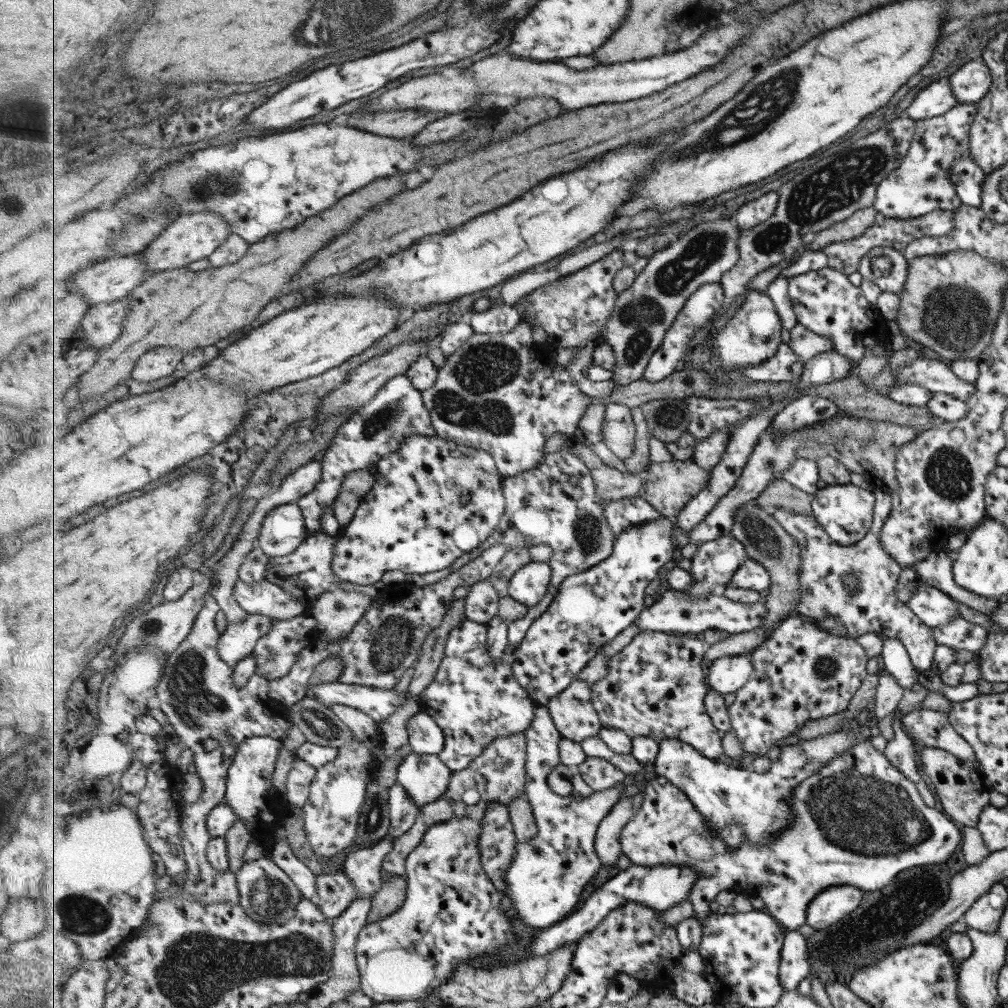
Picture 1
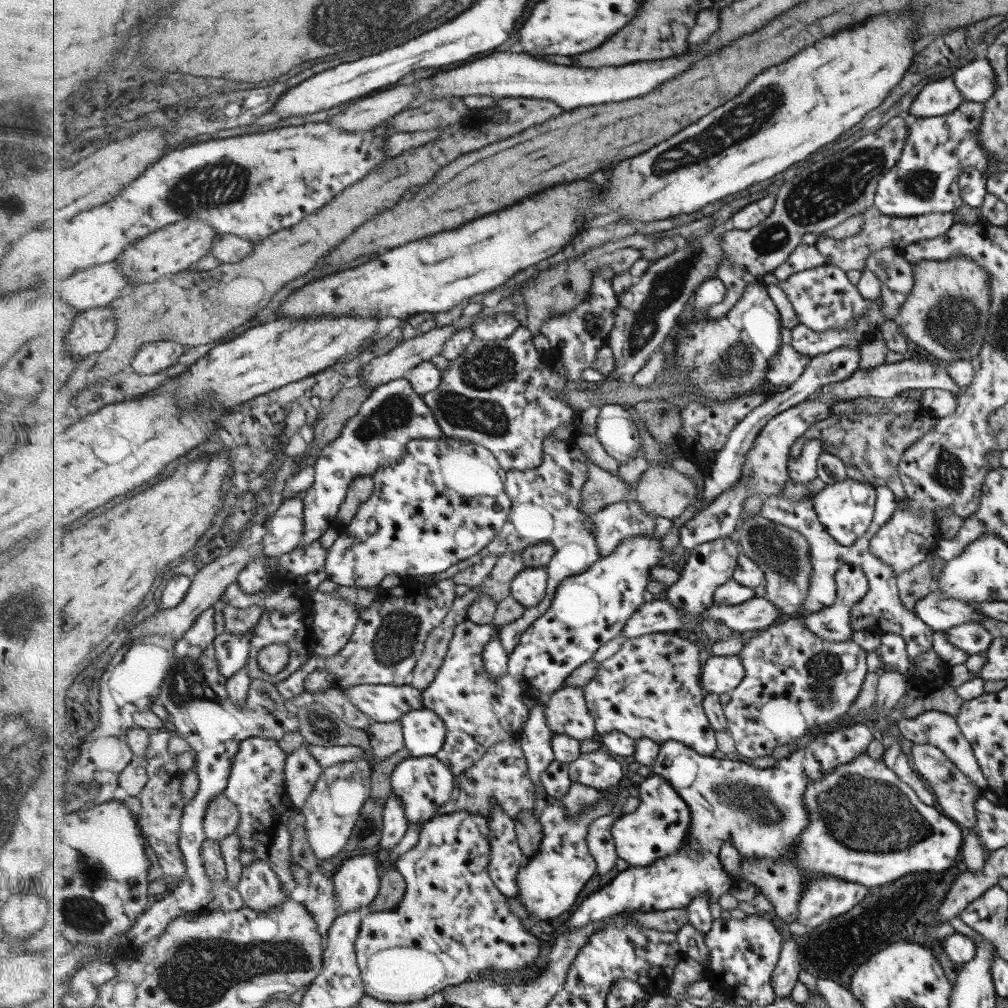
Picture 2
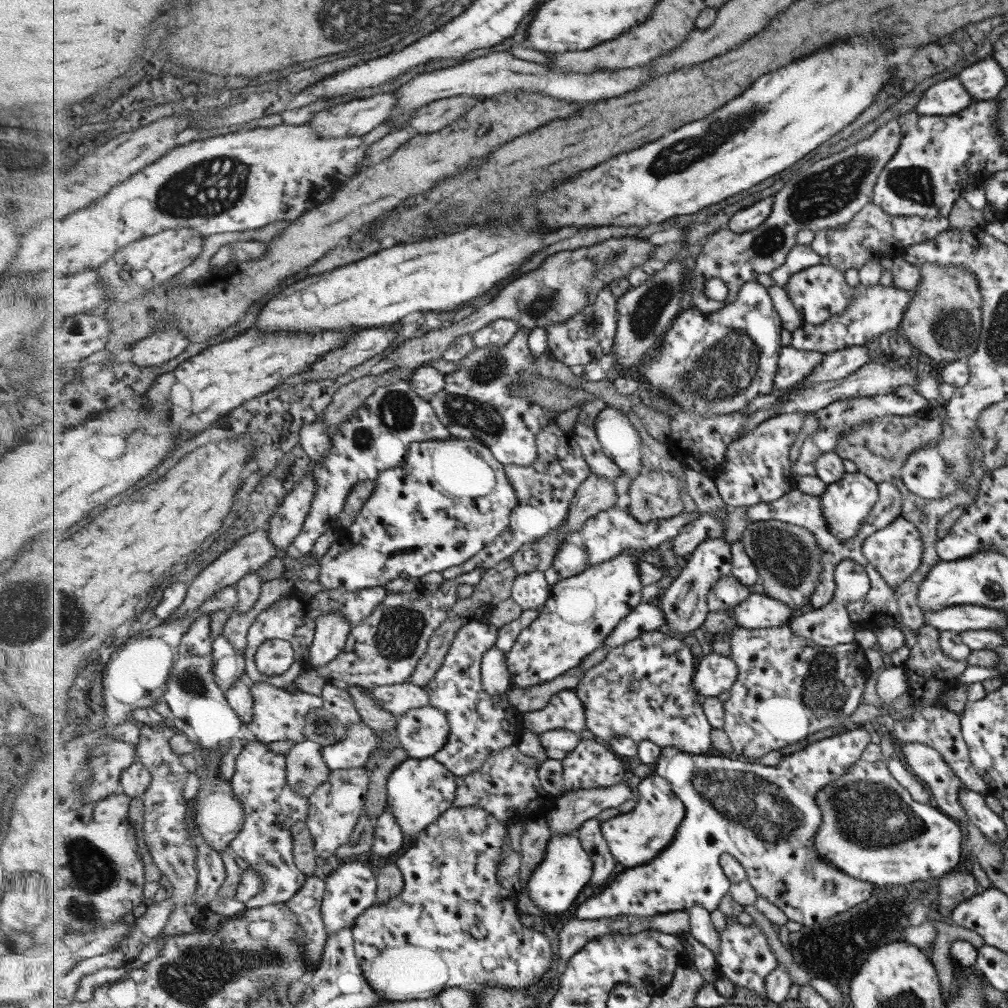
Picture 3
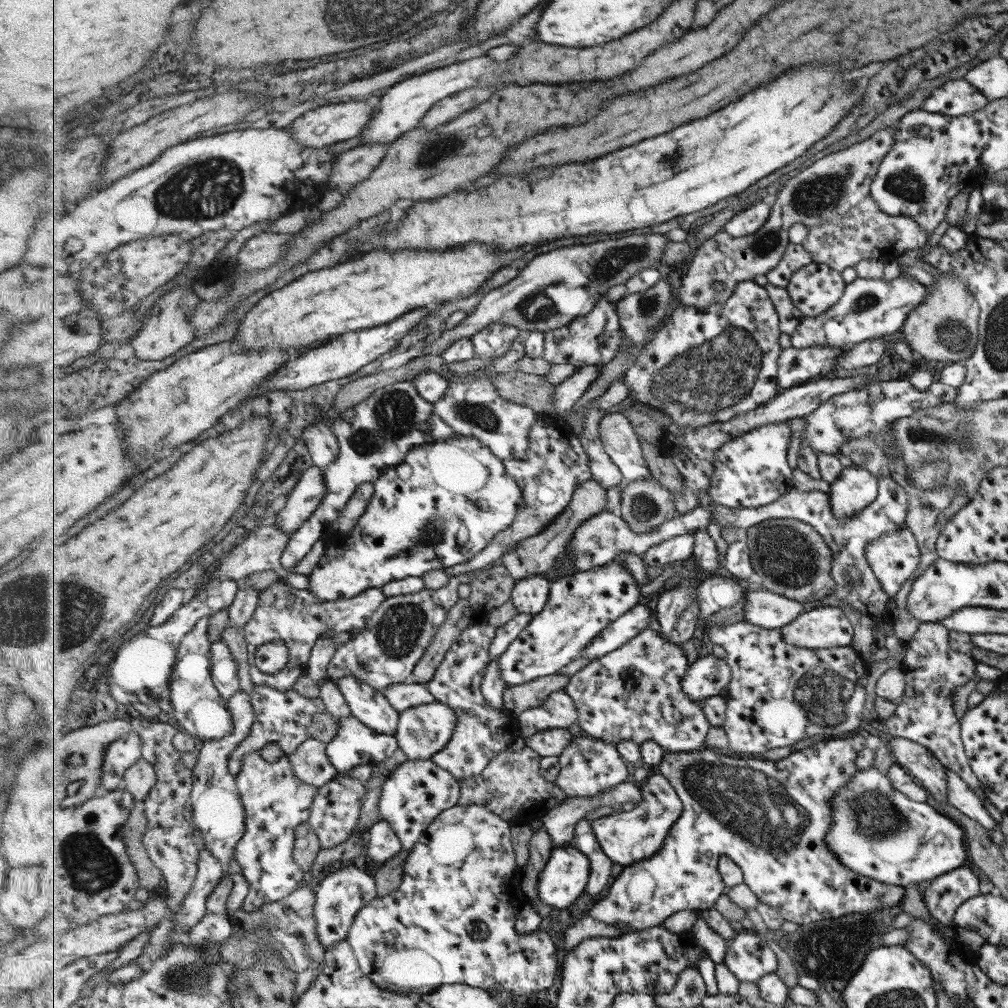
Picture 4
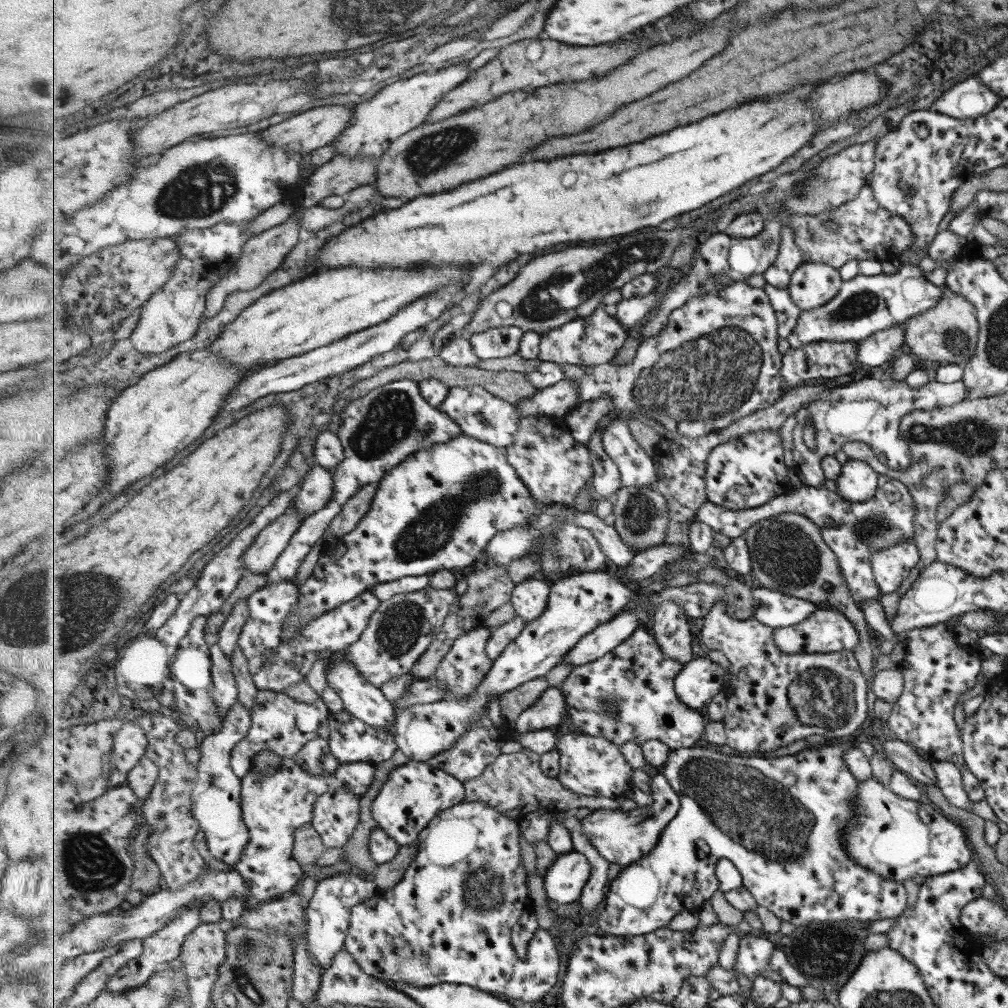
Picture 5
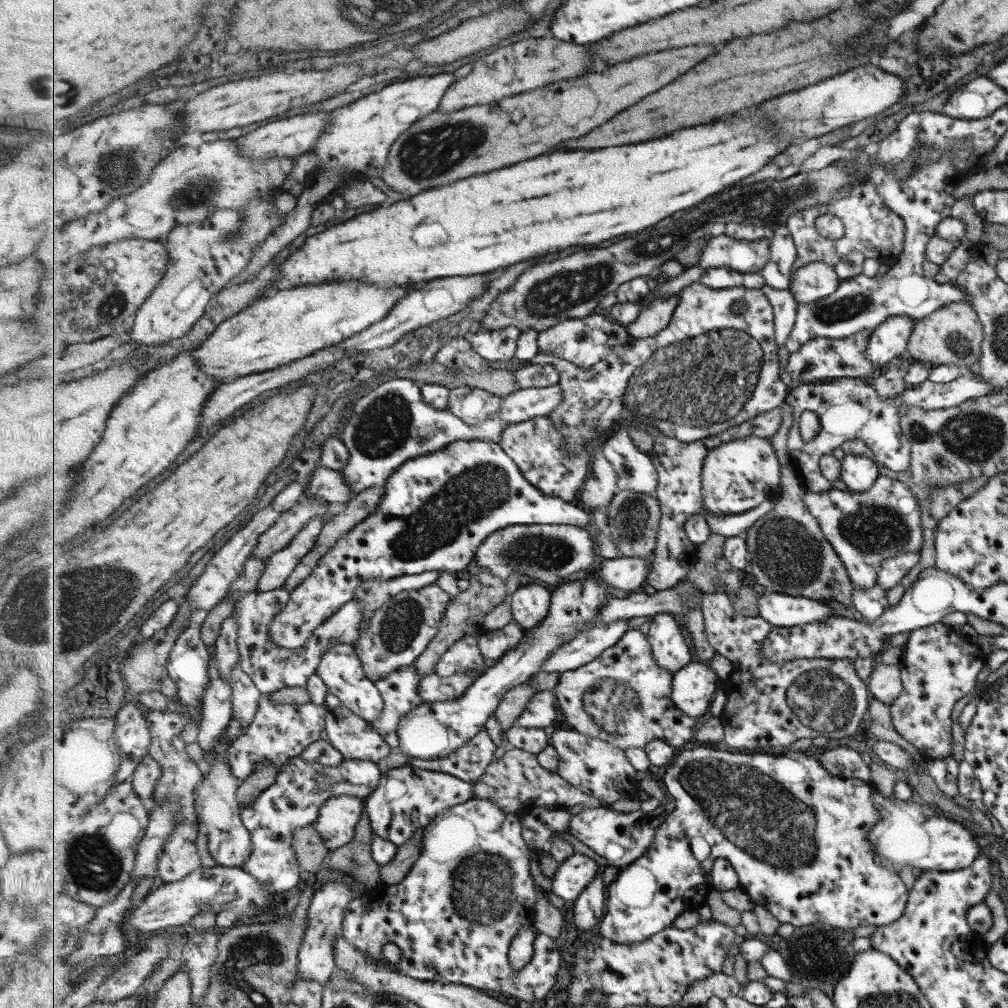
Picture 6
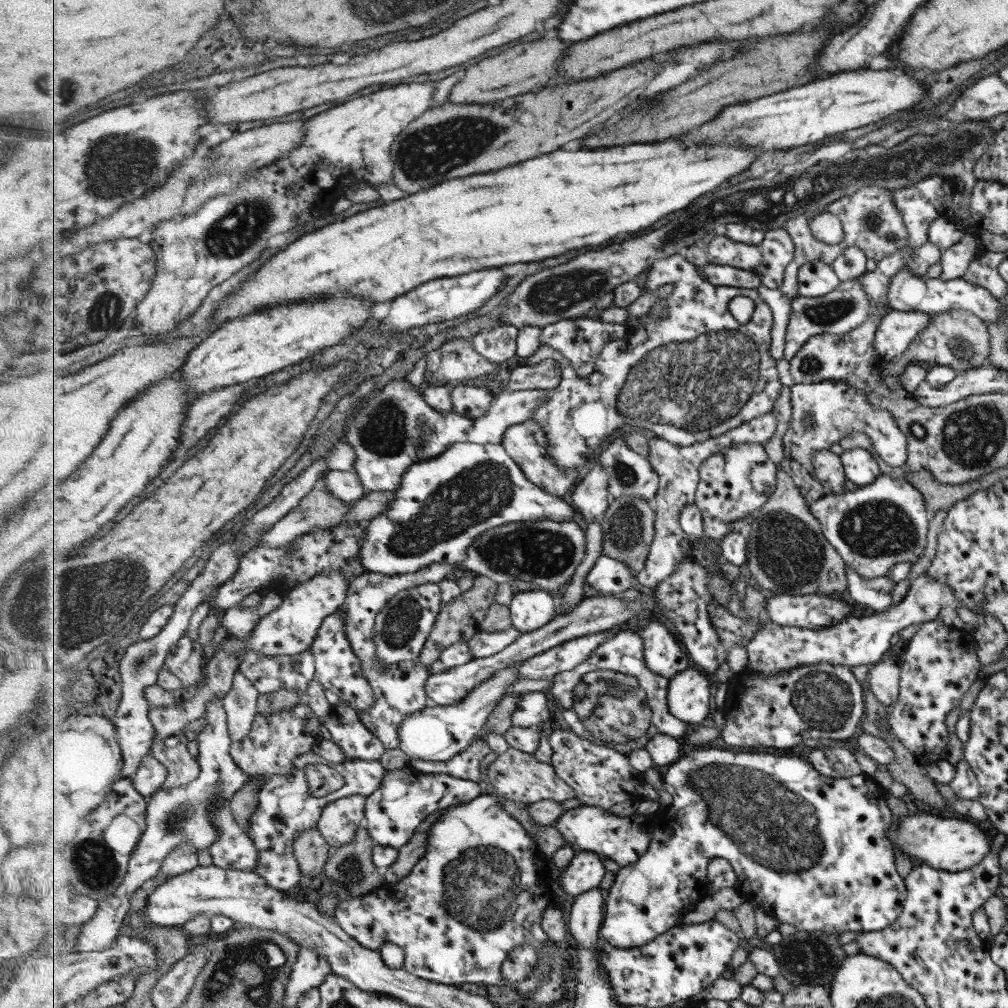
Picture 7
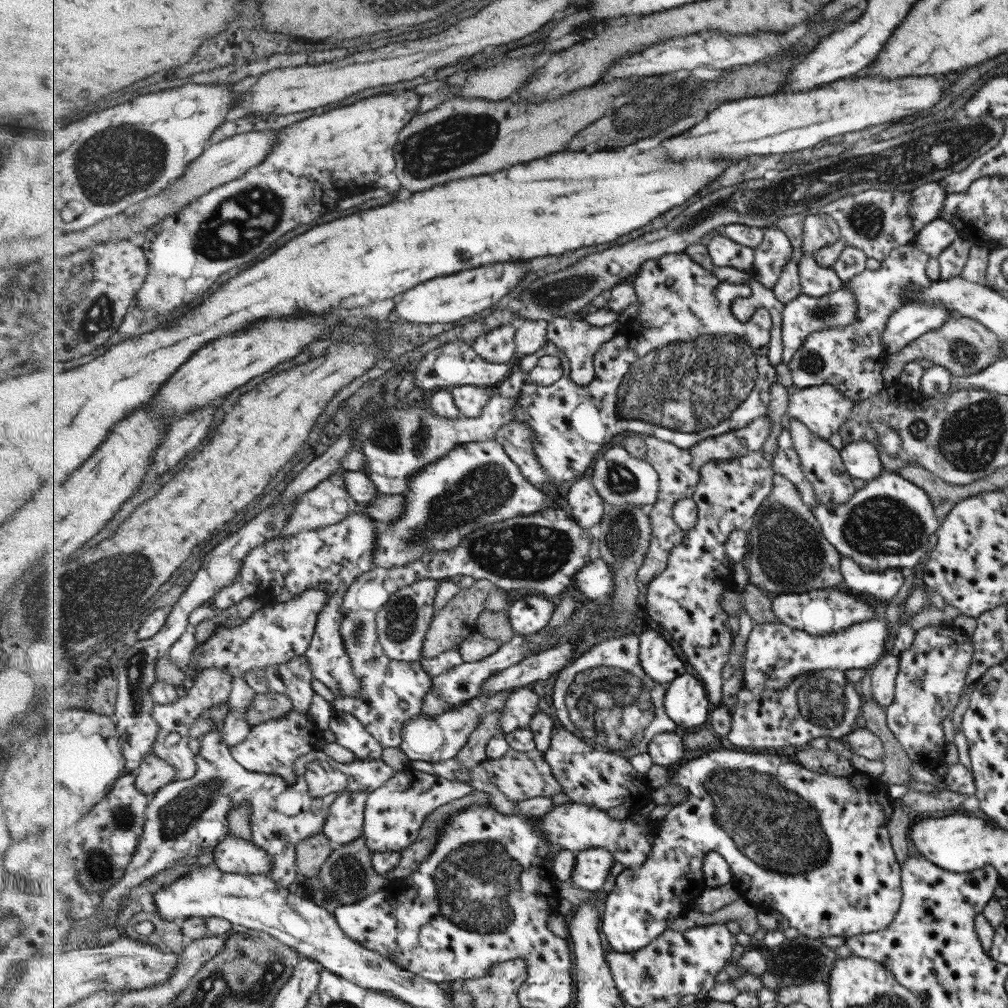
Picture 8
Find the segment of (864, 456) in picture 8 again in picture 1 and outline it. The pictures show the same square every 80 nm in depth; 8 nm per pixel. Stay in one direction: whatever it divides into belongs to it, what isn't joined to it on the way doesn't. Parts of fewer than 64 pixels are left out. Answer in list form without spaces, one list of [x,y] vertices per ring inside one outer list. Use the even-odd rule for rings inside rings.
[[[852,483],[825,485],[817,489],[811,499],[811,515],[835,547],[847,548],[866,536],[873,525],[873,491],[859,488]]]

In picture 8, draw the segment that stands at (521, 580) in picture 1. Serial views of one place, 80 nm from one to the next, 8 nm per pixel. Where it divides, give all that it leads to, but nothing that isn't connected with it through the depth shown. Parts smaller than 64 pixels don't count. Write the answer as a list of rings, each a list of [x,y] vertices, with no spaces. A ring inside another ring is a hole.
[[[521,595],[509,607],[510,621],[516,633],[526,637],[543,630],[551,622],[555,608],[552,598]]]

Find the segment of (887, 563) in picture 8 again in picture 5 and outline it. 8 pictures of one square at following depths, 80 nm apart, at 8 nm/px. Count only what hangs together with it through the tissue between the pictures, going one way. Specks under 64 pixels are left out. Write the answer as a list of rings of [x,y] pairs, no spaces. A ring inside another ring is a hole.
[[[878,475],[875,495],[865,502],[847,502],[835,491],[809,486],[793,488],[787,495],[767,502],[759,508],[733,511],[707,502],[699,513],[687,523],[687,528],[697,520],[711,526],[714,531],[726,535],[731,540],[745,537],[755,524],[768,520],[779,514],[801,514],[819,528],[823,543],[837,556],[838,566],[846,580],[847,588],[851,591],[854,601],[858,604],[869,599],[879,599],[876,582],[873,580],[873,568],[870,566],[870,554],[876,550],[895,545],[901,539],[912,540],[913,517],[915,510],[907,487],[898,480],[885,475]]]

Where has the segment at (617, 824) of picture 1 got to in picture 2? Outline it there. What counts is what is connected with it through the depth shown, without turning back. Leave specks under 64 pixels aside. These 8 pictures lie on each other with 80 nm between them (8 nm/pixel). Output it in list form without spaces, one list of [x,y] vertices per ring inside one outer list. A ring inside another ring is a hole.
[[[625,814],[605,815],[597,818],[588,826],[588,846],[590,847],[590,853],[594,855],[598,863],[597,873],[599,875],[615,871],[615,864],[617,864],[620,856],[617,854],[613,838],[612,824],[623,815]]]

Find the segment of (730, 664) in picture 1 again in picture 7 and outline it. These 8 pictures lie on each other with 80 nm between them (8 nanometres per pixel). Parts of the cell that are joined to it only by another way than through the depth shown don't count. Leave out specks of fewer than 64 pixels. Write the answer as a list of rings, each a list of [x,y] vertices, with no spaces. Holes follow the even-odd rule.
[[[689,667],[670,679],[669,705],[671,714],[689,724],[701,724],[711,714],[711,680],[701,672],[701,667]]]

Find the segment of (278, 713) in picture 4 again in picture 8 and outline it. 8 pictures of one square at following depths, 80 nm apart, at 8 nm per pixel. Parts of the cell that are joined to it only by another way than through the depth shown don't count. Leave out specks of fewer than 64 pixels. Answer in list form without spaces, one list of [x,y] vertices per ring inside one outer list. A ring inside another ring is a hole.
[[[291,711],[283,718],[265,721],[252,727],[242,746],[230,747],[232,755],[247,770],[284,776],[292,779],[296,776],[299,758],[317,750],[317,742],[323,738],[323,730],[309,713]]]

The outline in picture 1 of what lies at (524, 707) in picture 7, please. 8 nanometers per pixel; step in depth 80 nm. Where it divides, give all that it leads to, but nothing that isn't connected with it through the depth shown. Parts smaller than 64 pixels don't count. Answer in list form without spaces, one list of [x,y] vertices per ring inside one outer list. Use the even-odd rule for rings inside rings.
[[[575,680],[569,688],[548,702],[548,711],[555,726],[565,738],[582,743],[585,739],[599,736],[603,723],[591,697],[592,684]]]

